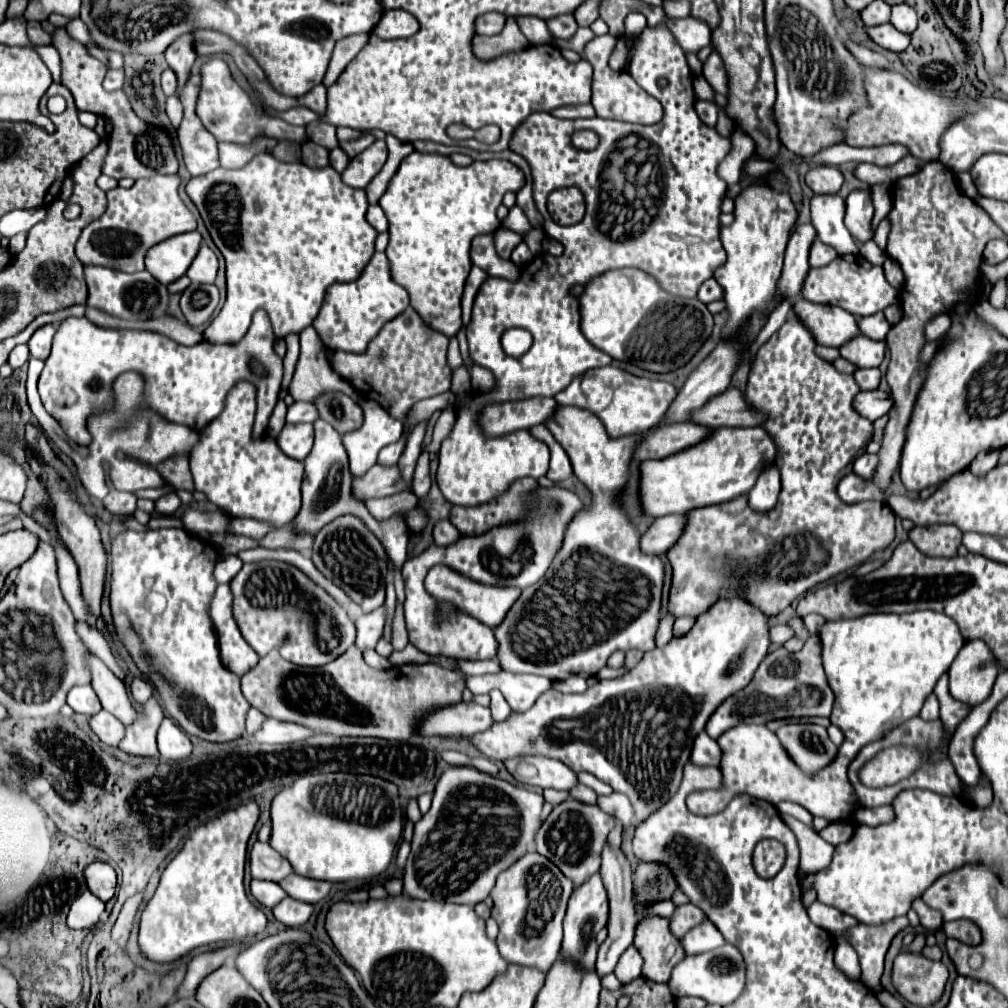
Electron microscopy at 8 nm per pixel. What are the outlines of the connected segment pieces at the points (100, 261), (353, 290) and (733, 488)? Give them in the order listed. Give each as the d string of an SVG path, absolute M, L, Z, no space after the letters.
M172 174L140 178L128 190L120 186L110 190L108 210L98 220L90 222L76 242L78 260L84 266L106 266L124 272L144 270L144 254L148 252L148 248L176 234L196 230L196 220L180 200L178 186L180 178L178 174Z
M374 252L368 266L364 268L362 276L354 282L346 284L332 284L326 290L324 304L320 308L320 314L314 320L314 328L330 350L344 350L344 352L366 352L368 342L380 332L380 328L396 318L400 312L404 312L410 306L408 292L400 288L390 278L390 268L384 252Z
M716 428L700 442L684 452L676 452L662 460L644 460L640 464L640 508L644 516L684 514L692 508L728 502L752 490L758 472L774 462L776 448L772 438L760 428Z

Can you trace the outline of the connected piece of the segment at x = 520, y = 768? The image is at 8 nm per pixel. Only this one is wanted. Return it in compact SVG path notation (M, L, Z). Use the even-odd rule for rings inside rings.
M546 756L508 758L504 760L504 766L520 784L556 790L570 790L576 786L576 774L562 762Z

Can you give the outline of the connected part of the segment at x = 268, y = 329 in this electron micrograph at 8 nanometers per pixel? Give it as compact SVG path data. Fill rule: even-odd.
M264 312L254 314L248 334L236 346L220 346L206 340L196 346L182 346L158 332L112 330L100 328L86 318L68 318L58 326L52 352L38 380L38 392L44 408L60 422L64 432L76 444L88 446L92 436L86 428L86 418L110 402L112 382L122 372L134 370L144 378L144 402L148 408L158 412L164 420L168 418L168 422L184 424L194 430L208 426L208 422L220 414L220 408L224 408L224 398L234 382L246 378L258 390L258 414L252 434L260 438L266 436L282 382L282 358L278 358L272 348L274 340L276 336ZM252 360L260 362L264 368L262 376L252 372ZM92 394L96 394L96 402L92 402Z

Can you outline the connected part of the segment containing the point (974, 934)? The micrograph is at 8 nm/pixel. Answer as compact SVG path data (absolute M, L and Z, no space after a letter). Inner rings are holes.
M954 920L954 922L946 922L944 924L944 932L946 936L950 938L956 938L964 944L972 944L972 946L978 946L982 942L982 934L980 934L980 928L972 922L972 920Z

